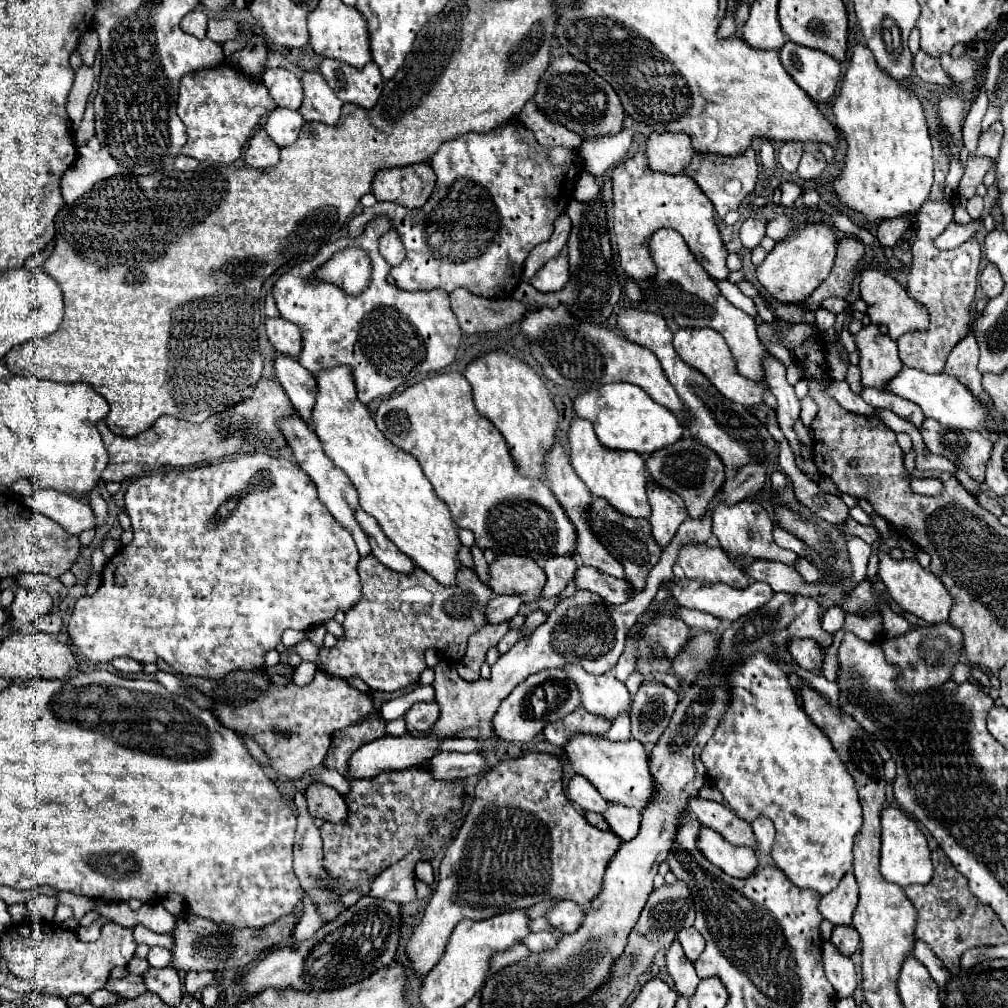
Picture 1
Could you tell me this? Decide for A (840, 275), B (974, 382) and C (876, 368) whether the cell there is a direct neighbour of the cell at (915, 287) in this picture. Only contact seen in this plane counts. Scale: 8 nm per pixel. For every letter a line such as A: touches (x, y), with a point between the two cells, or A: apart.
A: apart
B: touches (952, 349)
C: touches (898, 354)

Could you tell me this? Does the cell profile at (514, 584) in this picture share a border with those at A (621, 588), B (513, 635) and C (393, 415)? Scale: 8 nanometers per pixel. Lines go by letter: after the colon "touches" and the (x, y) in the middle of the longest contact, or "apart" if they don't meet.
A: apart
B: apart
C: touches (521, 555)

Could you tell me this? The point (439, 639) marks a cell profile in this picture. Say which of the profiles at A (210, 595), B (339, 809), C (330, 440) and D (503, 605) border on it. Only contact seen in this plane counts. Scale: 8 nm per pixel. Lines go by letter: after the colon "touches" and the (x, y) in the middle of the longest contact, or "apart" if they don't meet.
A: touches (359, 585)
B: apart
C: touches (436, 579)
D: touches (485, 609)

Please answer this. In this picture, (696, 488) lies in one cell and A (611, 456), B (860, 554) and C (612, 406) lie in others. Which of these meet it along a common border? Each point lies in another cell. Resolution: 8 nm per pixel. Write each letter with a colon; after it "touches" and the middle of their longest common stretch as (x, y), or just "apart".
A: touches (645, 465)
B: apart
C: touches (667, 445)

